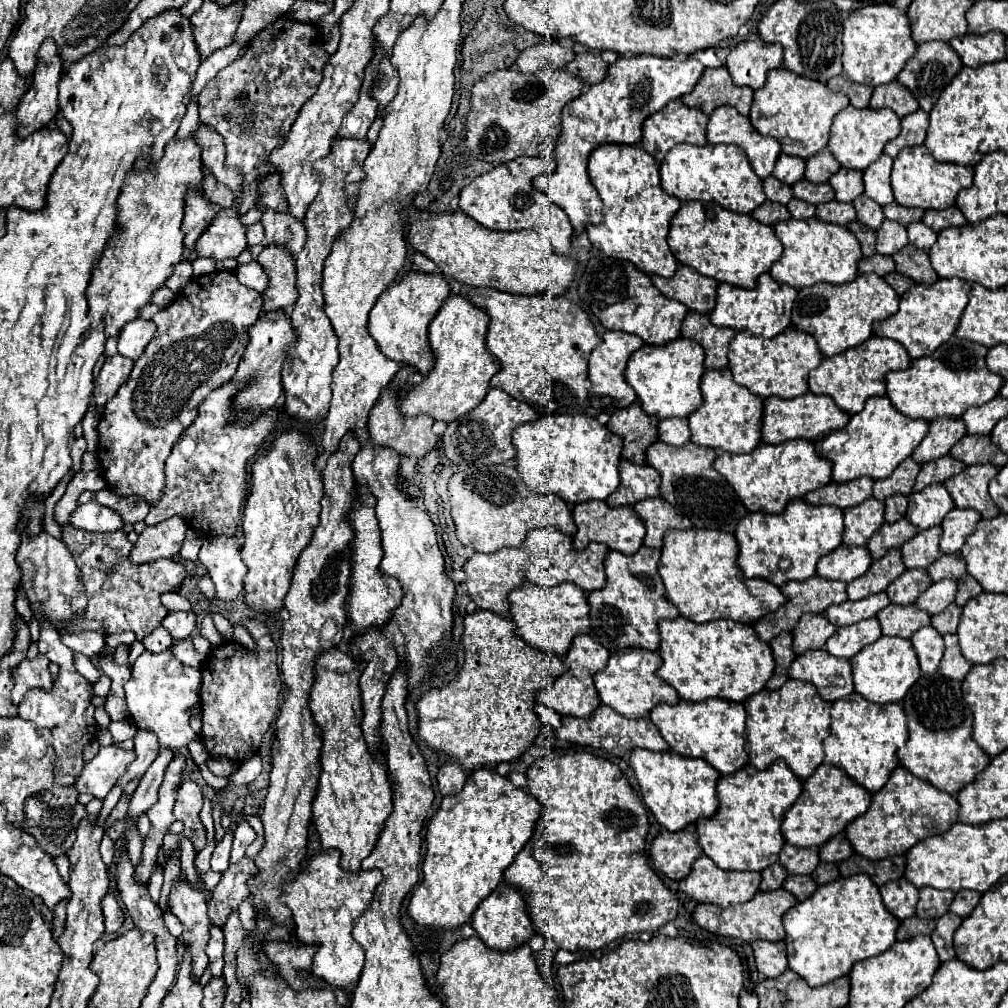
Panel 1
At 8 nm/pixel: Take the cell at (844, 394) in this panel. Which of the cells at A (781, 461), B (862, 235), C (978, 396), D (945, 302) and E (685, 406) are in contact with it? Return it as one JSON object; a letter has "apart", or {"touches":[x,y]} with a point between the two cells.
{"A":"apart","B":"apart","C":{"touches":[894,370]},"D":{"touches":[896,342]},"E":"apart"}

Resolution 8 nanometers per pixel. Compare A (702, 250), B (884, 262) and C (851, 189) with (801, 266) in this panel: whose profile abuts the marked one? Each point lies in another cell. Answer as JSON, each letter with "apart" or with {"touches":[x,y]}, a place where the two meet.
{"A":{"touches":[782,247]},"B":{"touches":[857,265]},"C":"apart"}

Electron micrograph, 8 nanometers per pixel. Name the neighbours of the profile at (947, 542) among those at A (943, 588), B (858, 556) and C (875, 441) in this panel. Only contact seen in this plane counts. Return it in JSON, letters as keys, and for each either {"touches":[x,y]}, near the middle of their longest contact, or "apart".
{"A":"apart","B":"apart","C":"apart"}

